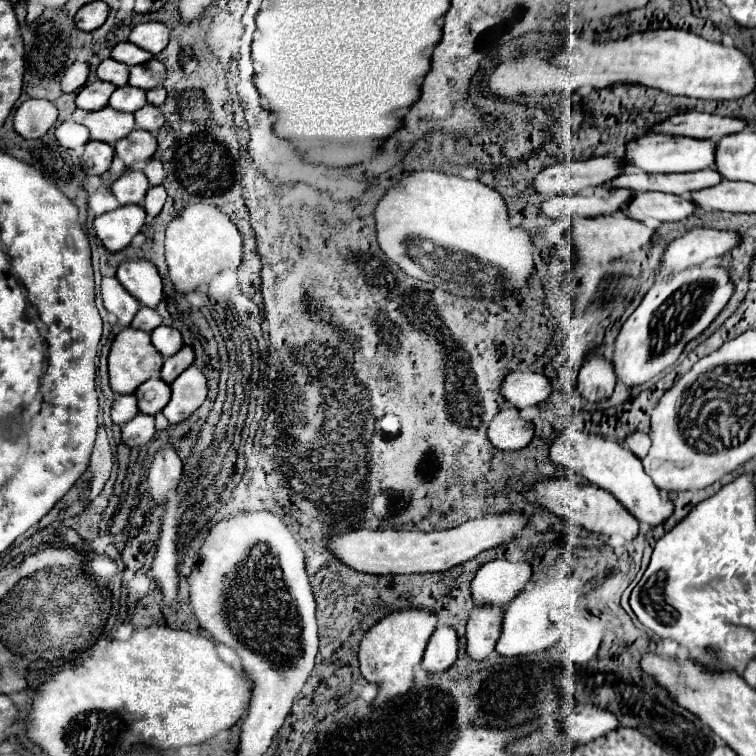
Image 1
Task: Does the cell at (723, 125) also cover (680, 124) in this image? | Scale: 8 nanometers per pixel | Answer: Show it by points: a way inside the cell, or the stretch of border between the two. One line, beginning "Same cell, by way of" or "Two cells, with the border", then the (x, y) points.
Same cell, by way of (702, 123)

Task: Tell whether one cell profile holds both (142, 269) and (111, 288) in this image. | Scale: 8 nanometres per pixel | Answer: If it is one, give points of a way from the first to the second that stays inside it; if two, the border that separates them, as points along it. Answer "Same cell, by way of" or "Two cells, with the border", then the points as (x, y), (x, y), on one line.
Two cells, with the border (115, 277), (120, 281), (120, 284), (122, 284), (122, 286), (132, 296), (134, 296), (134, 298), (136, 298), (138, 302), (140, 302), (141, 306)

